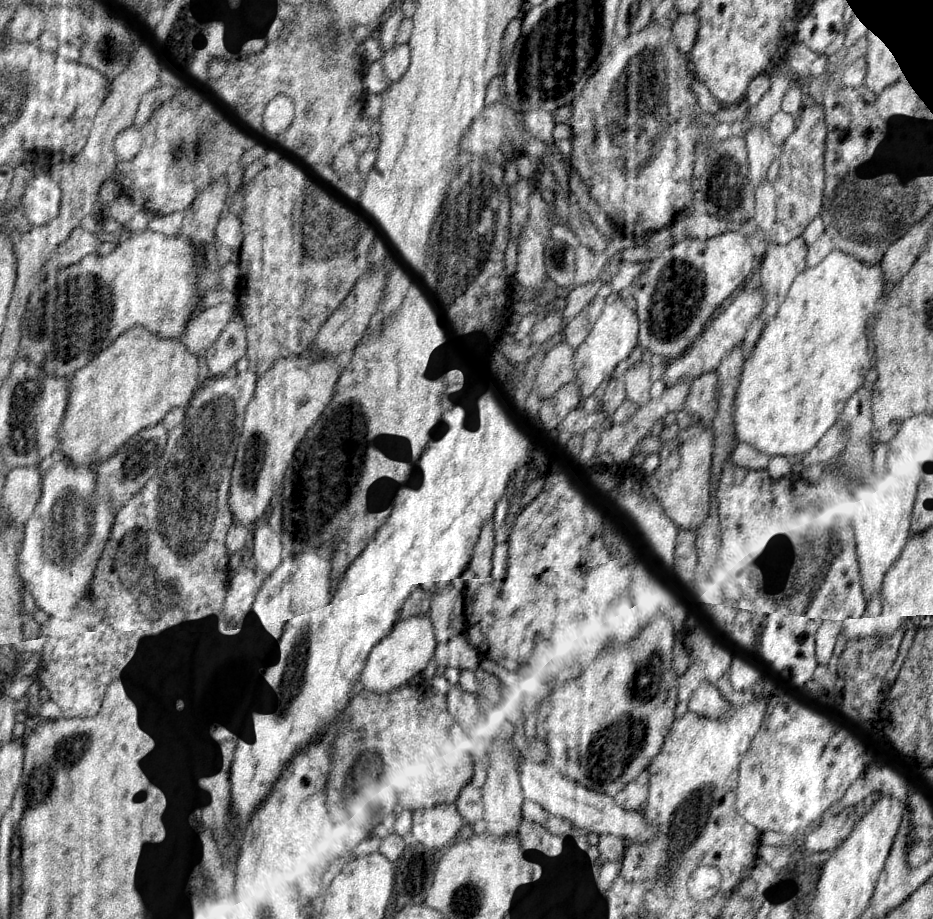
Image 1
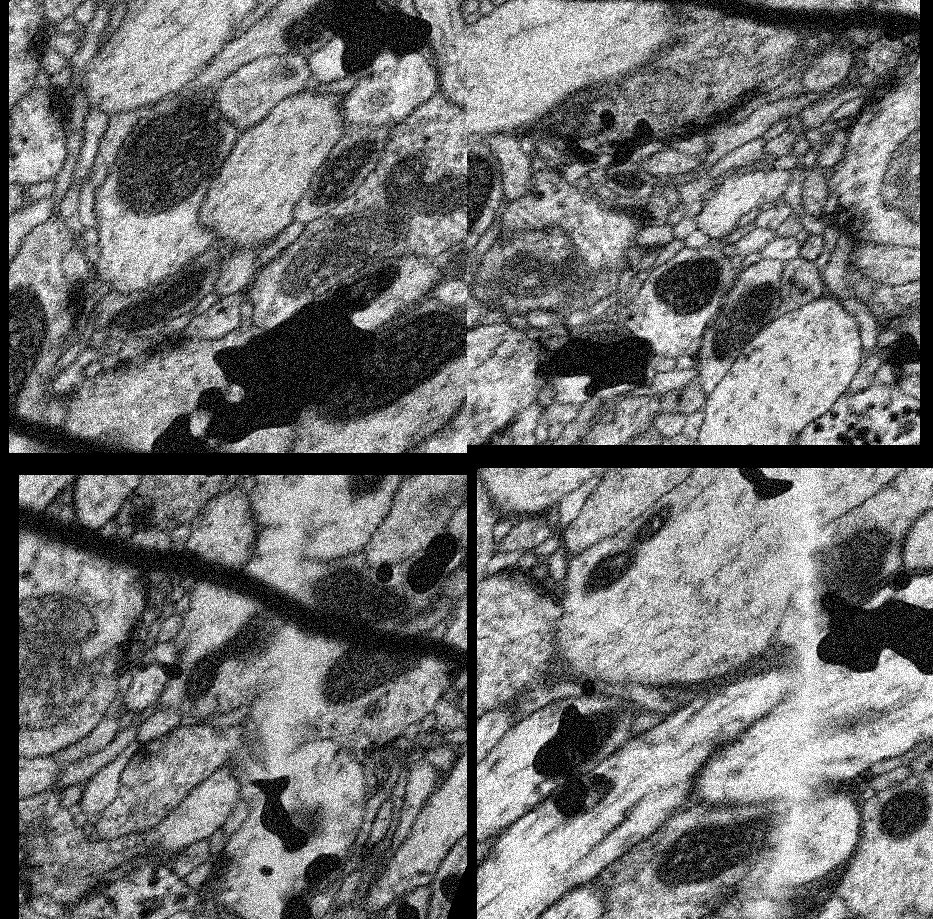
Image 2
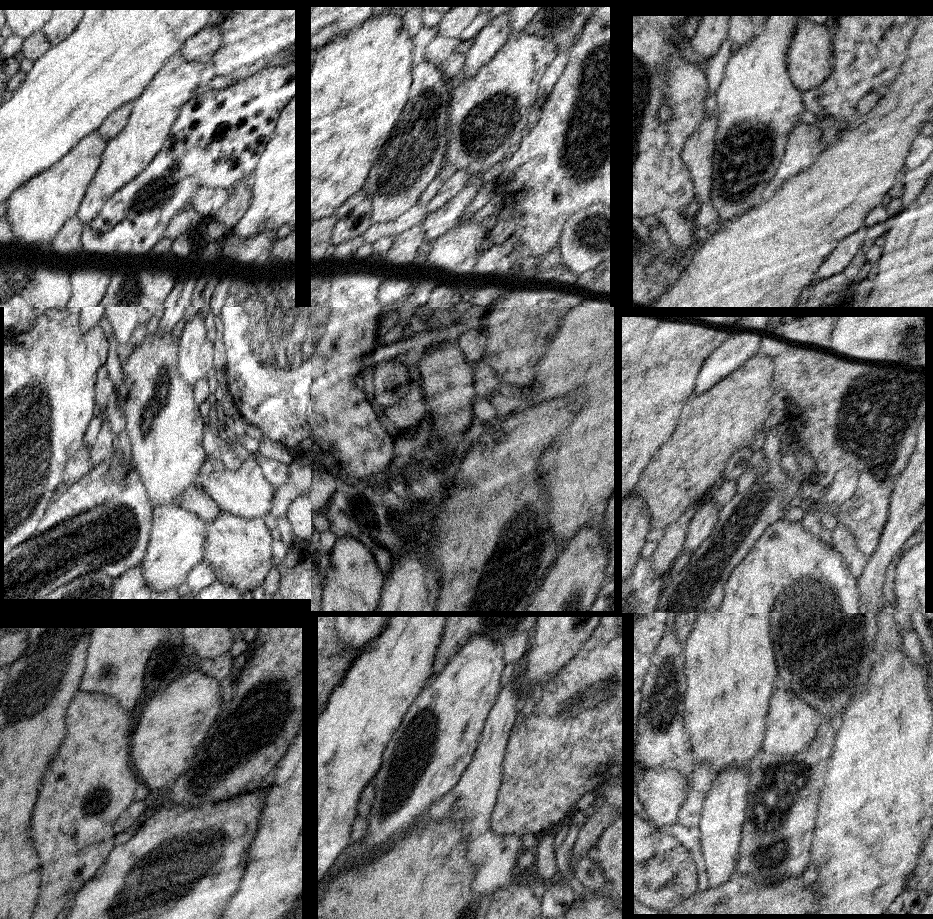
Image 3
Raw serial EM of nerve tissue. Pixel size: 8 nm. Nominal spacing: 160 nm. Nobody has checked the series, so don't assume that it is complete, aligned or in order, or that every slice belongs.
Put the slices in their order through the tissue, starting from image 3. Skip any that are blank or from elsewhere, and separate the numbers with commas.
3, 2, 1

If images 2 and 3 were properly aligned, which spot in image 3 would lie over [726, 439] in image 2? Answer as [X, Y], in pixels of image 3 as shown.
[382, 31]

